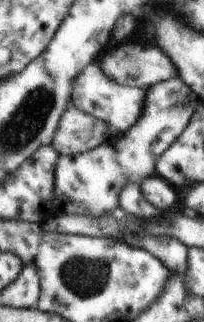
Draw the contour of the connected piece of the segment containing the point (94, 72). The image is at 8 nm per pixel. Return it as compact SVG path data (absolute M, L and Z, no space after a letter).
M92 62L76 76L72 84L70 106L108 122L118 134L122 134L130 130L130 126L134 126L138 118L142 118L140 114L144 112L142 110L144 98L146 98L146 89L130 88L130 86L118 84L112 78L108 78L96 62Z

